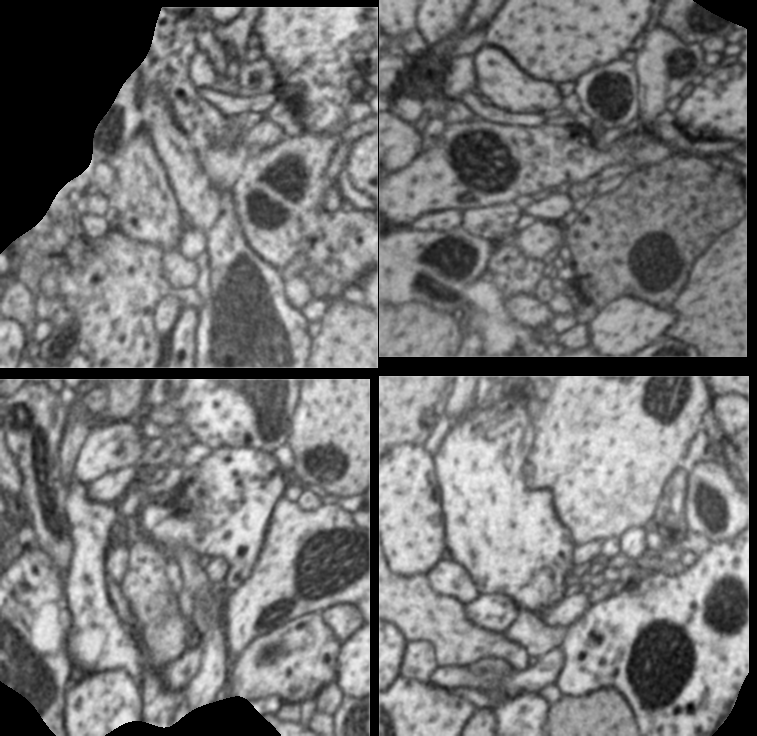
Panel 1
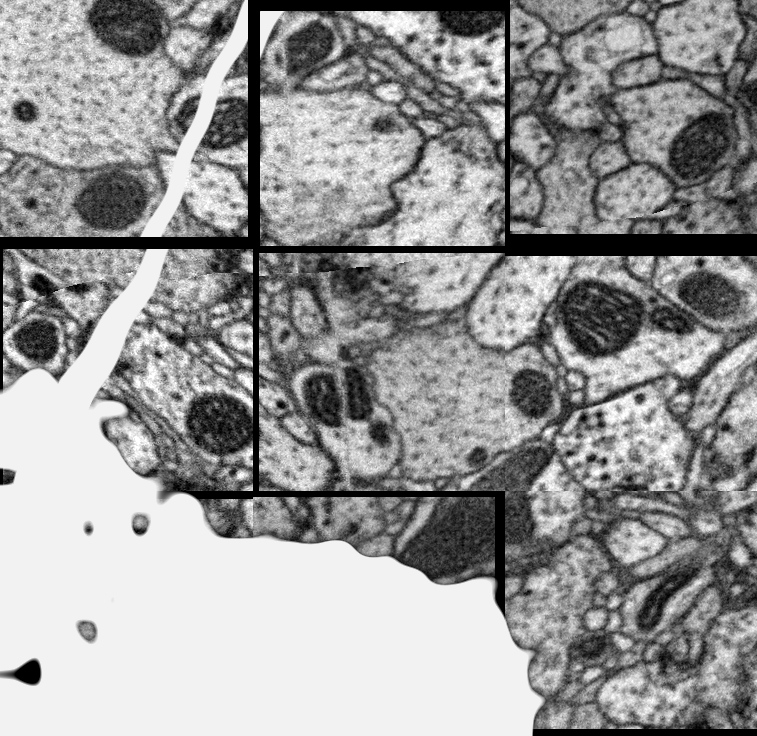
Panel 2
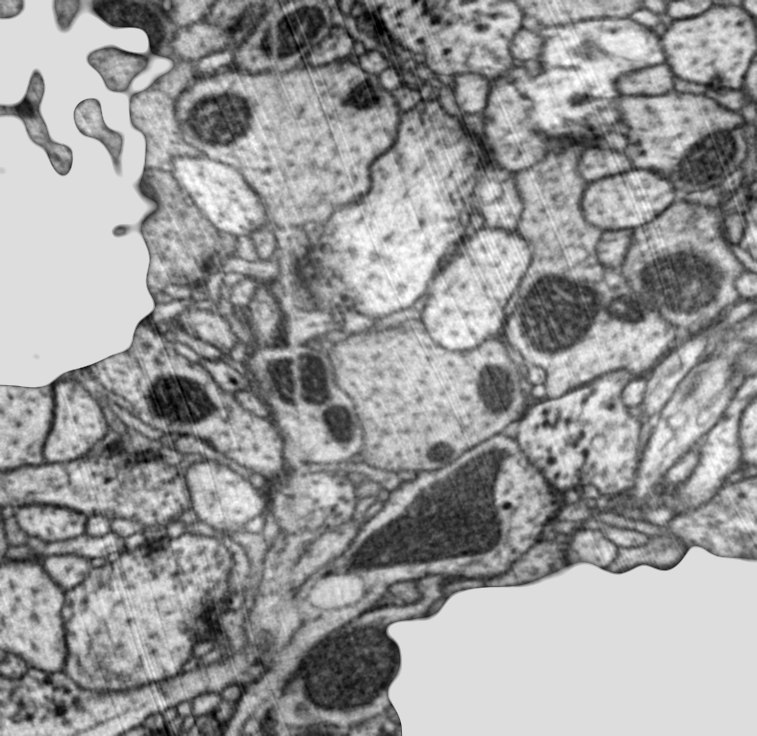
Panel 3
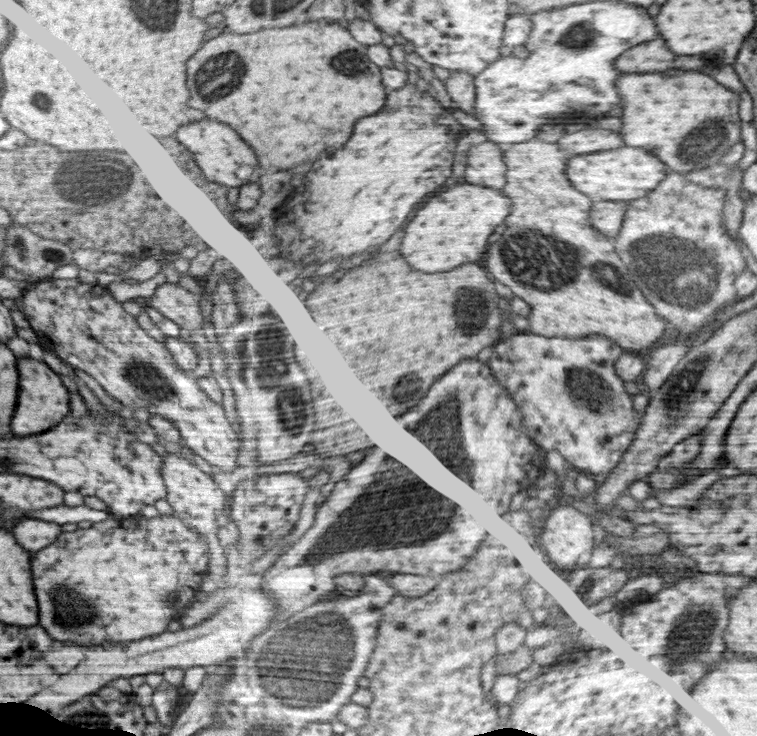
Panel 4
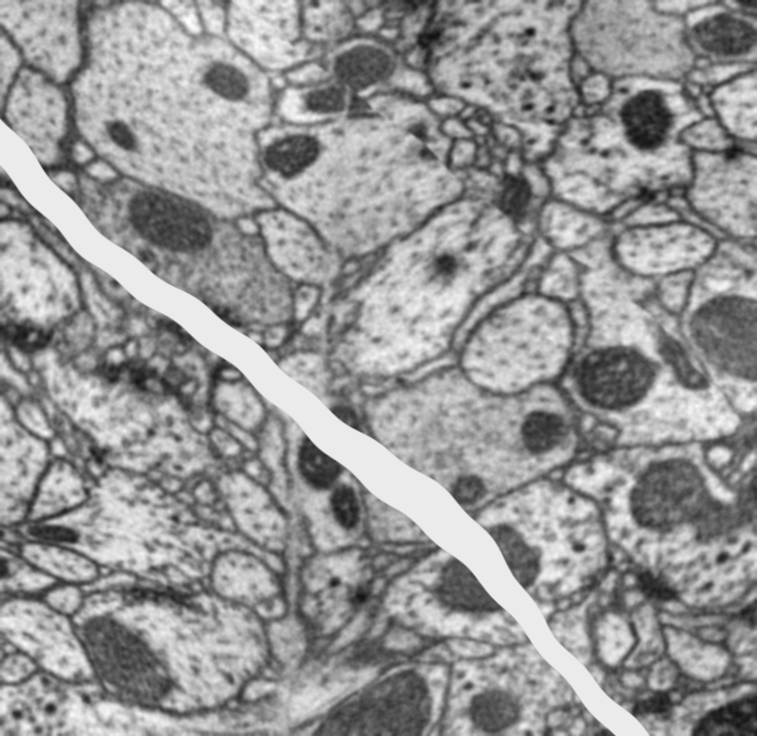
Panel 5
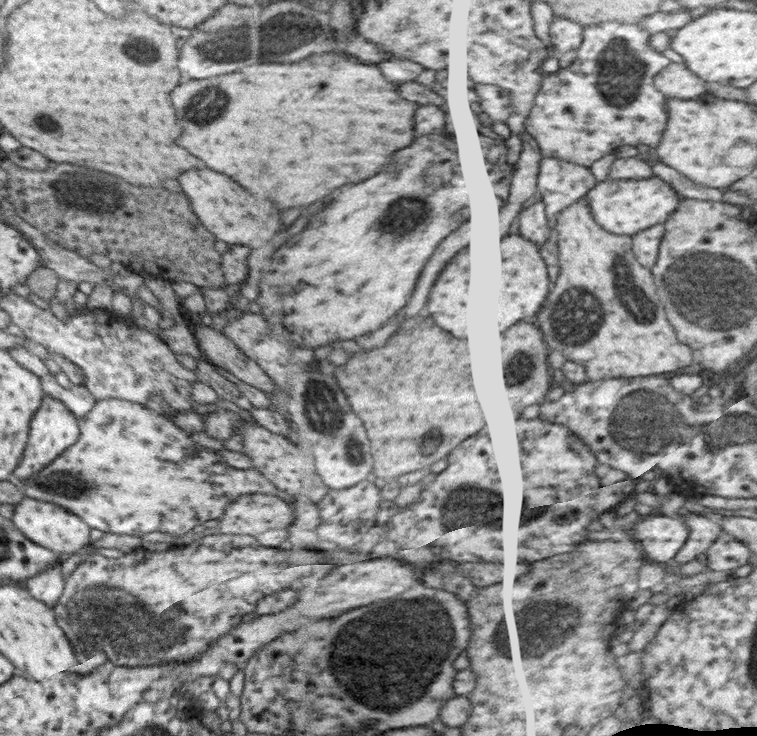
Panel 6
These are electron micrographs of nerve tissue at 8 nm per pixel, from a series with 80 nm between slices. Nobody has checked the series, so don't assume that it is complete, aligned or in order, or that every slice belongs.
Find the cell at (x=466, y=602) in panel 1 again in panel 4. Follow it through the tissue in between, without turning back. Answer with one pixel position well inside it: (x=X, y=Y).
(x=486, y=170)

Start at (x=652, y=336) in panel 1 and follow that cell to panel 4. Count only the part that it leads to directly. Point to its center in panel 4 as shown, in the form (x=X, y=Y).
(x=223, y=159)

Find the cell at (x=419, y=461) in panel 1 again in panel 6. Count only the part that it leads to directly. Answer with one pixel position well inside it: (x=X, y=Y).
(x=512, y=279)

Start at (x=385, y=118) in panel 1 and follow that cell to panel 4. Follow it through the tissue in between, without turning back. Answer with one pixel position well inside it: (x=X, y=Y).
(x=192, y=495)

